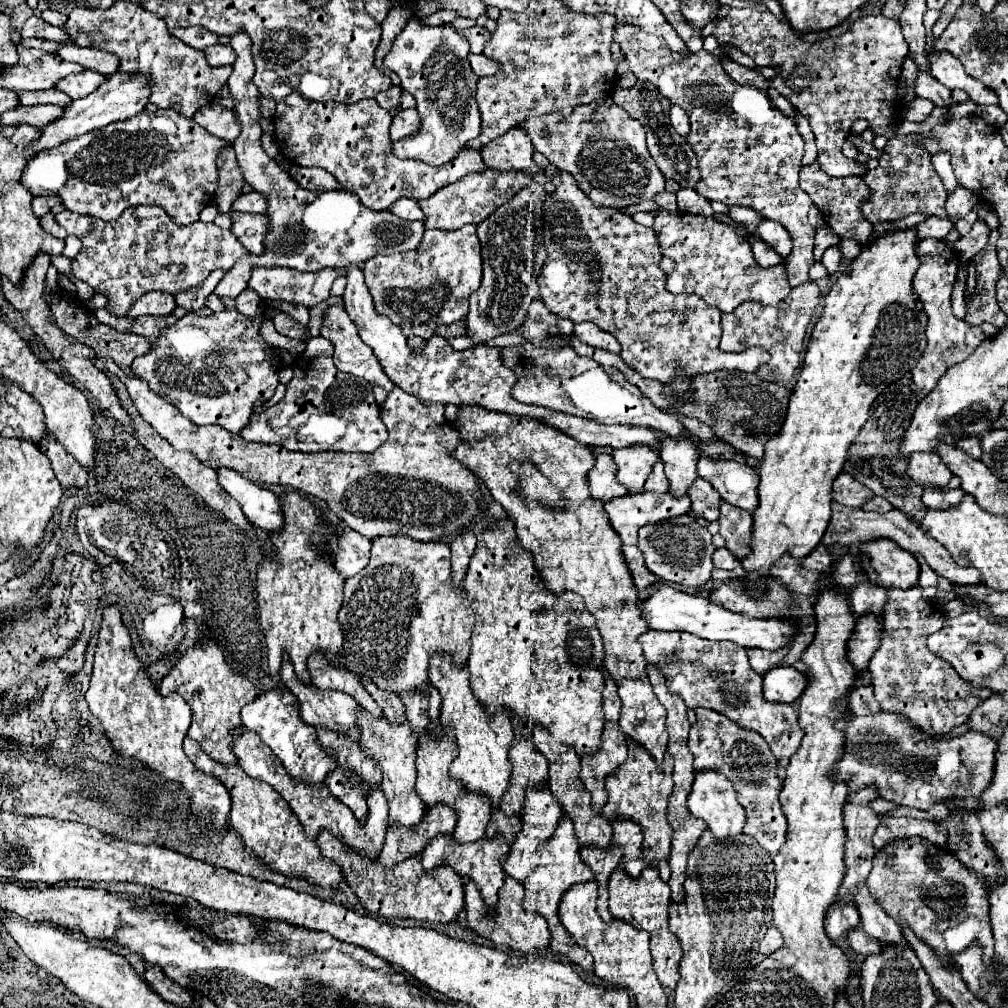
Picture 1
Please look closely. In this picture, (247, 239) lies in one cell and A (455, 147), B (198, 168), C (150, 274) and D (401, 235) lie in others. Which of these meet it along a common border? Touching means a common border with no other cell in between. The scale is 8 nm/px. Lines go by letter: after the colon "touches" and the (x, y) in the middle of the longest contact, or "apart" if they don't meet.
A: apart
B: apart
C: touches (238, 240)
D: touches (263, 237)

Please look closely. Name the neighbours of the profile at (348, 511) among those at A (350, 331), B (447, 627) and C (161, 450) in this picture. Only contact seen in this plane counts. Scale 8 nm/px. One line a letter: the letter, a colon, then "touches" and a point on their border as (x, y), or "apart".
A: touches (386, 396)
B: touches (407, 535)
C: touches (140, 413)

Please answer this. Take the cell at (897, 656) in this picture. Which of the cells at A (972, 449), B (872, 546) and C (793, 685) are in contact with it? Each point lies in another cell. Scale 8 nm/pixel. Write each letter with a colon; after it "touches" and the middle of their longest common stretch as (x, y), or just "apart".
A: apart
B: touches (902, 588)
C: apart

